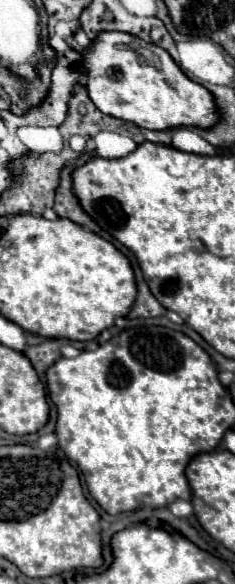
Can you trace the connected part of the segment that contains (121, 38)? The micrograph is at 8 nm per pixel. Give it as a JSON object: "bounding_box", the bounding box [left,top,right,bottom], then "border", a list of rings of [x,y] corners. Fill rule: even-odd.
{"bounding_box":[81,32,217,130],"border":[[[99,32],[83,52],[81,66],[87,76],[87,92],[93,104],[107,116],[133,122],[149,130],[179,126],[209,128],[217,122],[217,106],[207,88],[191,82],[173,58],[159,46],[147,44],[125,32]],[[137,46],[151,52],[151,60],[137,54]]]}

